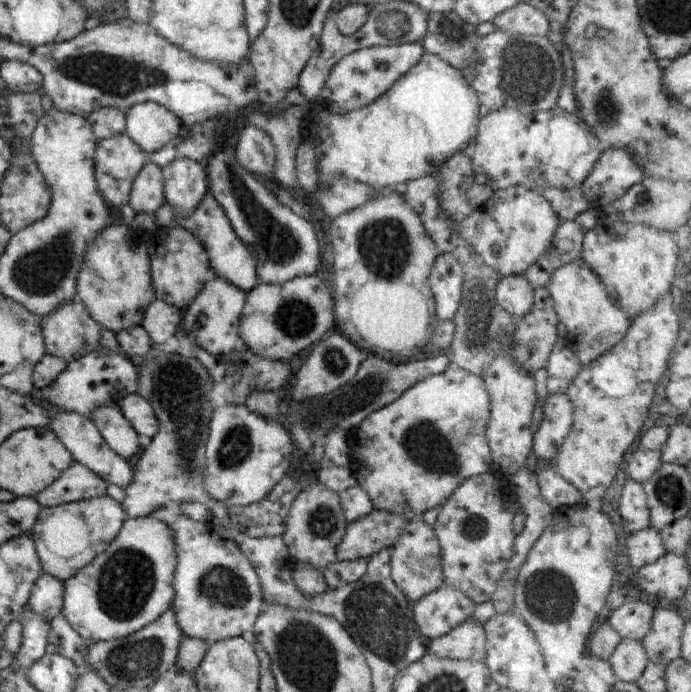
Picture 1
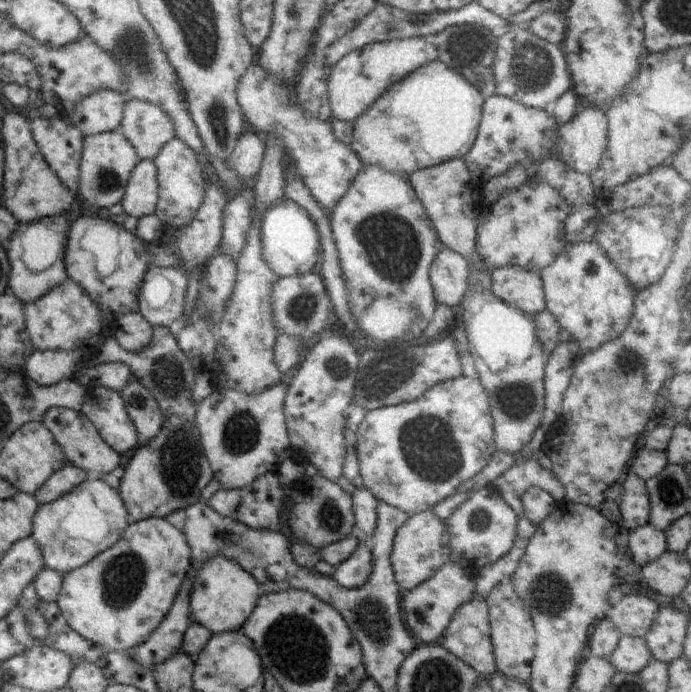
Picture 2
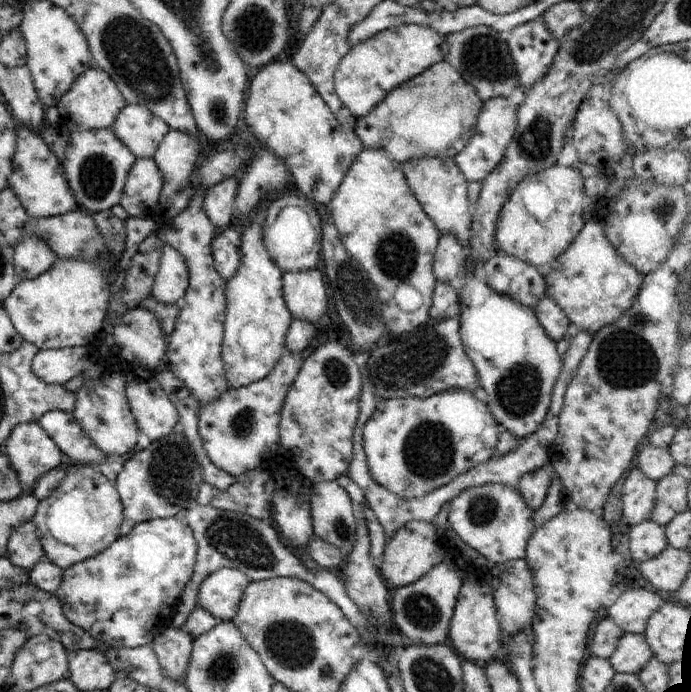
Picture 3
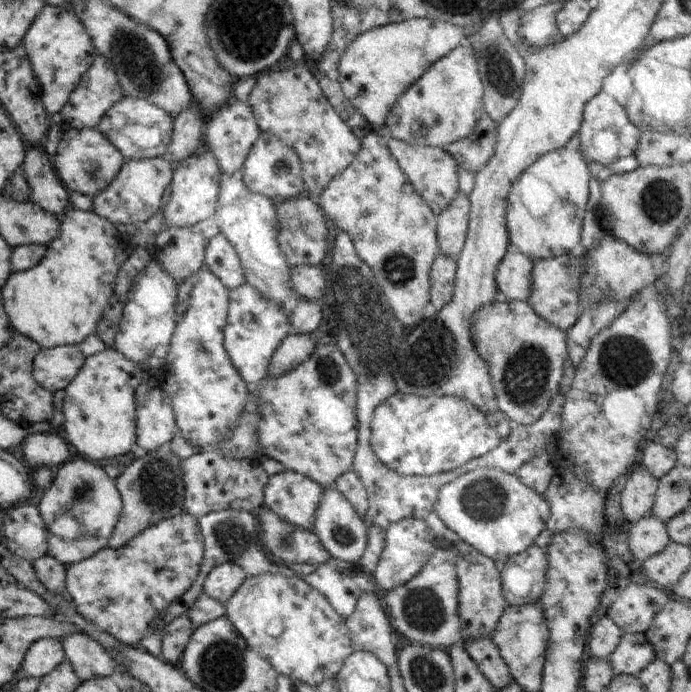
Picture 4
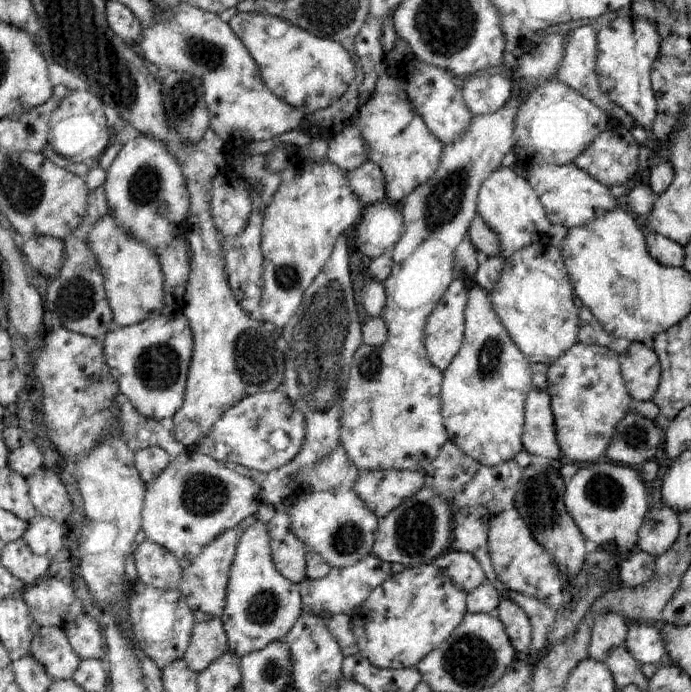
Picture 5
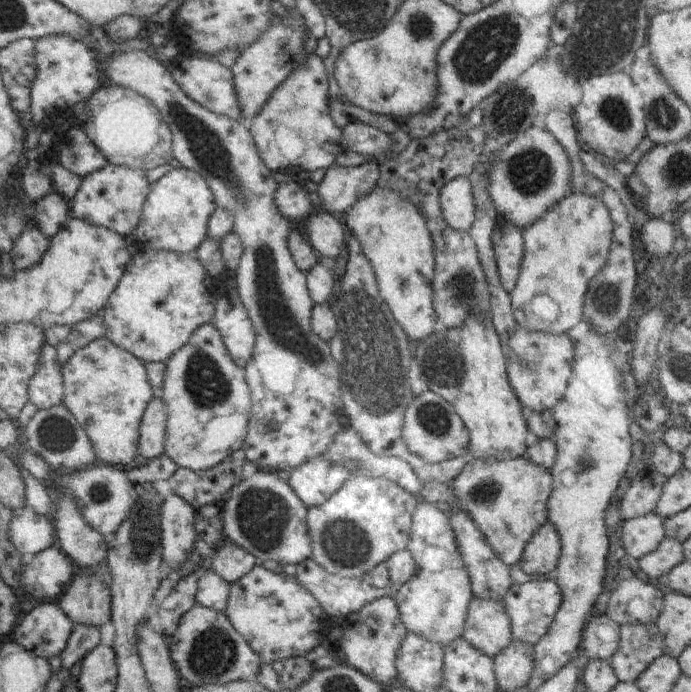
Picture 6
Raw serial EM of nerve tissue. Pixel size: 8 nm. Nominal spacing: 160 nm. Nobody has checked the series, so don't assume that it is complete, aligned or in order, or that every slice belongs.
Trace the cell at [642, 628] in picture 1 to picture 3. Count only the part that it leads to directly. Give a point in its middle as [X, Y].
[631, 613]

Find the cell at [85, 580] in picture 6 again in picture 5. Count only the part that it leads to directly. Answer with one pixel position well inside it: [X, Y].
[608, 631]

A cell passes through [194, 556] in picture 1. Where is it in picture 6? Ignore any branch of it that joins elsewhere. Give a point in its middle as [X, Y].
[231, 563]

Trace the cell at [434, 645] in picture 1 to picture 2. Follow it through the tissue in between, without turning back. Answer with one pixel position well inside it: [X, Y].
[468, 636]

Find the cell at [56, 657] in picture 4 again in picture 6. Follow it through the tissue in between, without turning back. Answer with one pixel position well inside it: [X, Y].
[45, 629]

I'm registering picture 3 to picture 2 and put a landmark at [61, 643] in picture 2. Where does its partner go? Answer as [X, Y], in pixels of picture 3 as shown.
[61, 643]

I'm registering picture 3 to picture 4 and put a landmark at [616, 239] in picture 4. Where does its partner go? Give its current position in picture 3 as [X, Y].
[616, 239]

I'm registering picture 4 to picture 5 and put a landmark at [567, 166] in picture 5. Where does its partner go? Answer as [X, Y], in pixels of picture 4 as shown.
[123, 166]

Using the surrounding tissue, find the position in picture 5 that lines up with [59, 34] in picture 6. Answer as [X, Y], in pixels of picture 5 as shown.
[631, 34]

